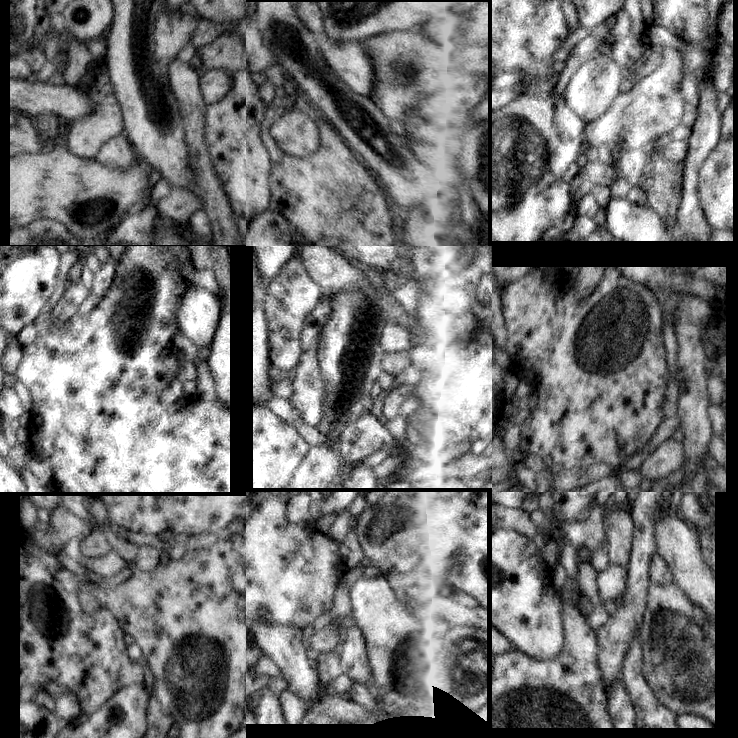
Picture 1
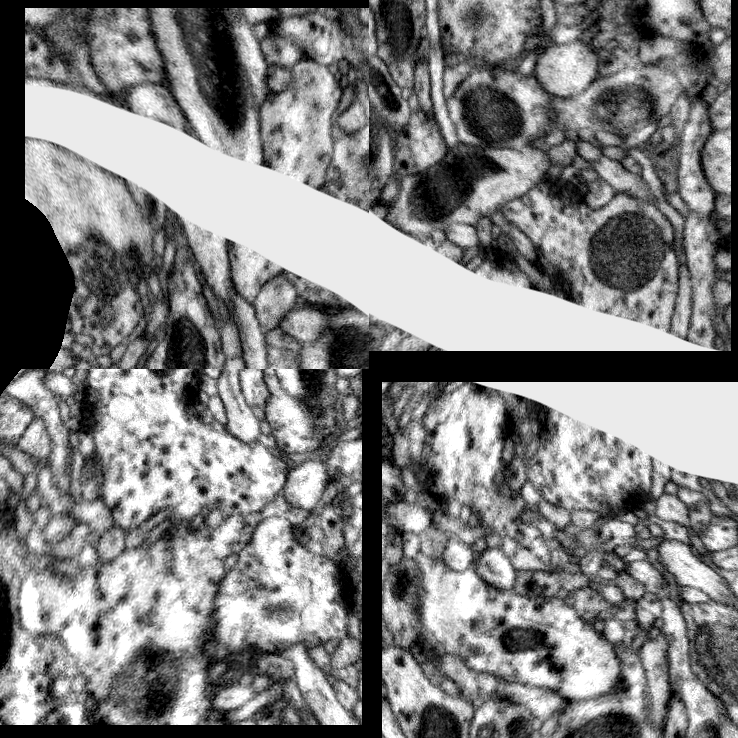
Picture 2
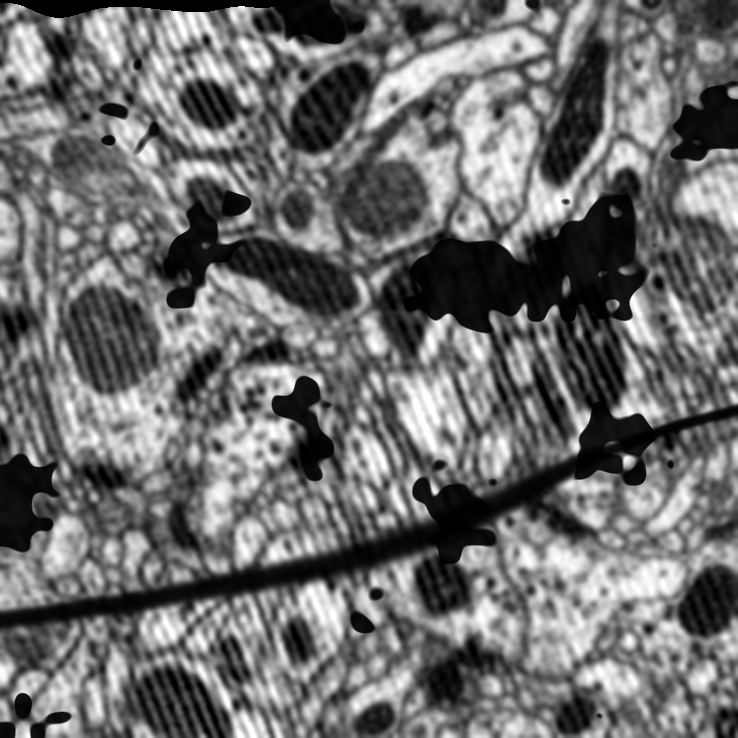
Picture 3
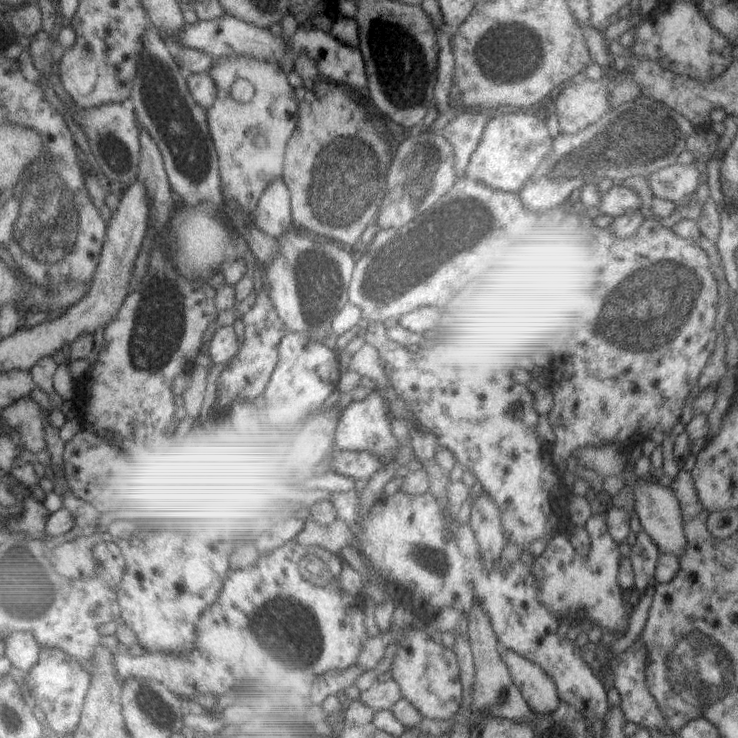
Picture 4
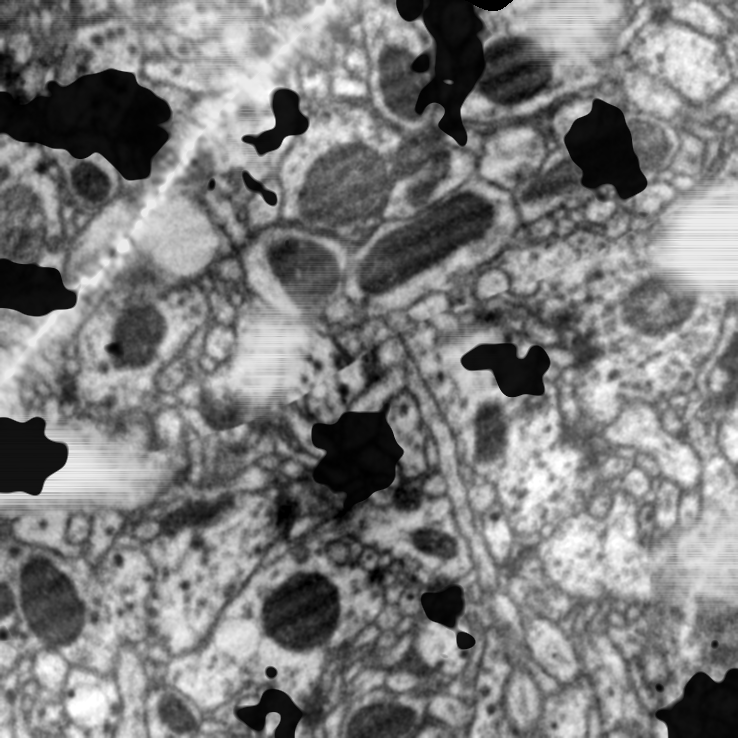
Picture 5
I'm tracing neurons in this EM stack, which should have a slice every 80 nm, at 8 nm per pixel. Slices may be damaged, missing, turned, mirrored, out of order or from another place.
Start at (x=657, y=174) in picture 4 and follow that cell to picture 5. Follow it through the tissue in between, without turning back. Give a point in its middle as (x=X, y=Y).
(x=650, y=199)

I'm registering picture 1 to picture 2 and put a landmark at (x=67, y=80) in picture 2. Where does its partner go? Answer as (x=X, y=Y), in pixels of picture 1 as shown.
(x=49, y=153)

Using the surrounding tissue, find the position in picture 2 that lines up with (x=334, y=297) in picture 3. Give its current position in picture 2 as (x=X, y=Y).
(x=423, y=211)

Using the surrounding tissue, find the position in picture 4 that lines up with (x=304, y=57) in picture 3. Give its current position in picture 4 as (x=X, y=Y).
(x=419, y=3)

